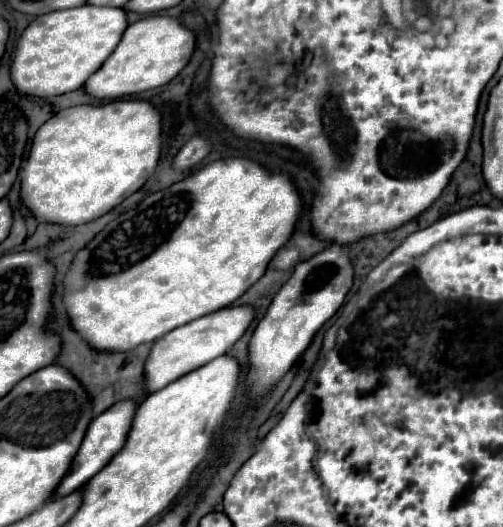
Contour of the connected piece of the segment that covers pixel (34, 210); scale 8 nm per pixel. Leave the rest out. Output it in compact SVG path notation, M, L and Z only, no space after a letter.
M114 99L108 103L98 103L98 105L78 105L78 107L68 107L60 113L56 113L54 117L50 117L32 137L32 147L30 147L30 155L26 159L26 165L22 169L20 175L20 201L24 207L28 207L28 211L32 213L32 217L36 217L40 223L56 223L56 225L80 225L80 223L88 223L94 221L102 215L106 215L108 211L112 211L116 205L120 205L126 197L130 197L132 193L136 193L146 181L148 177L154 173L158 159L160 159L160 147L162 147L162 115L160 111L148 103L148 101L128 101L128 99Z

